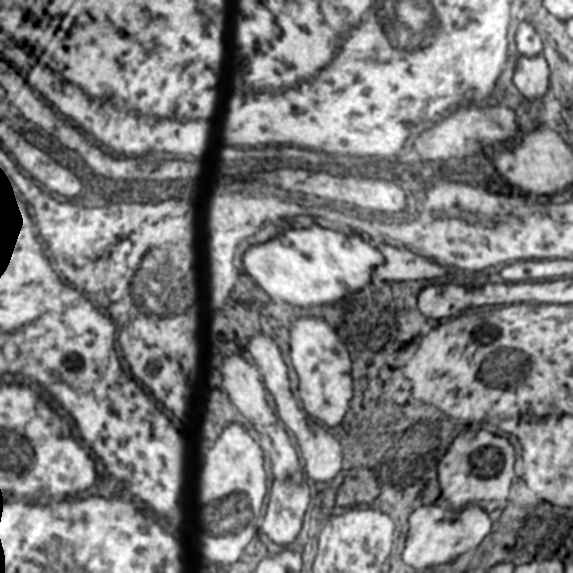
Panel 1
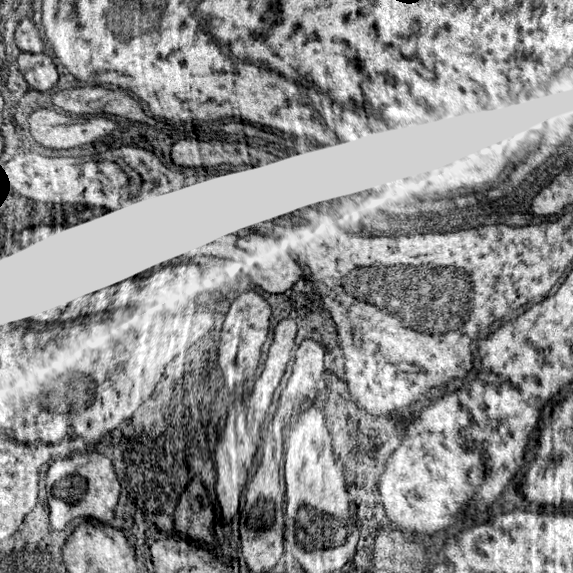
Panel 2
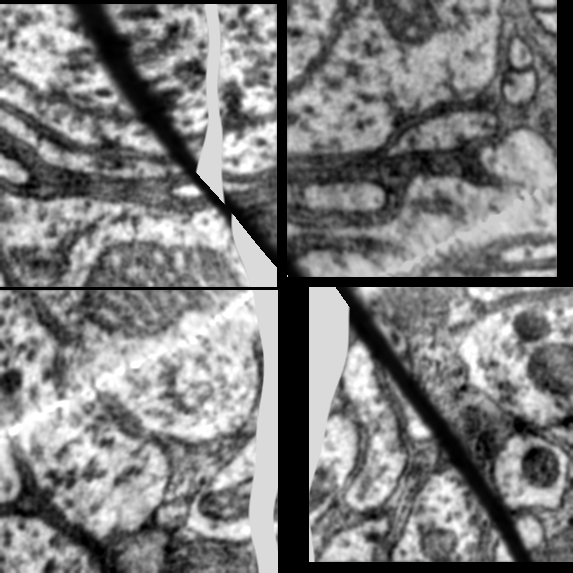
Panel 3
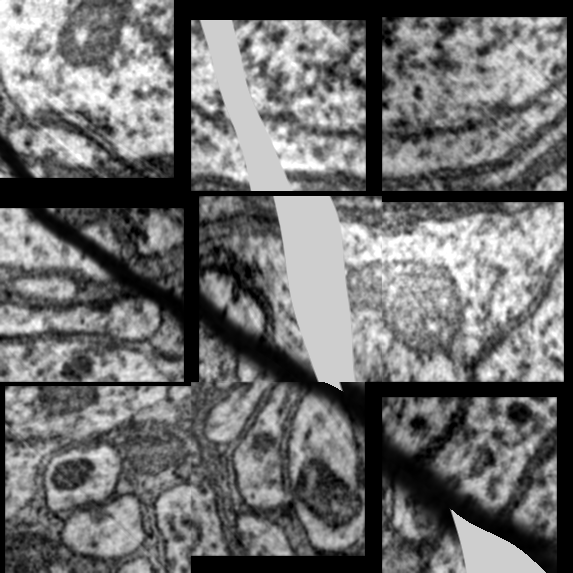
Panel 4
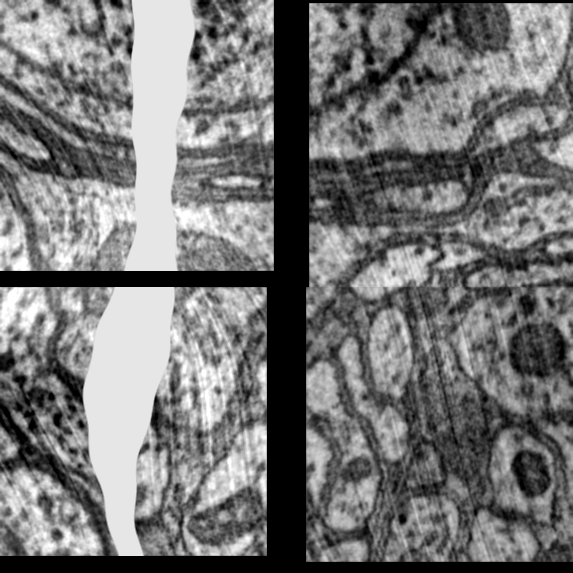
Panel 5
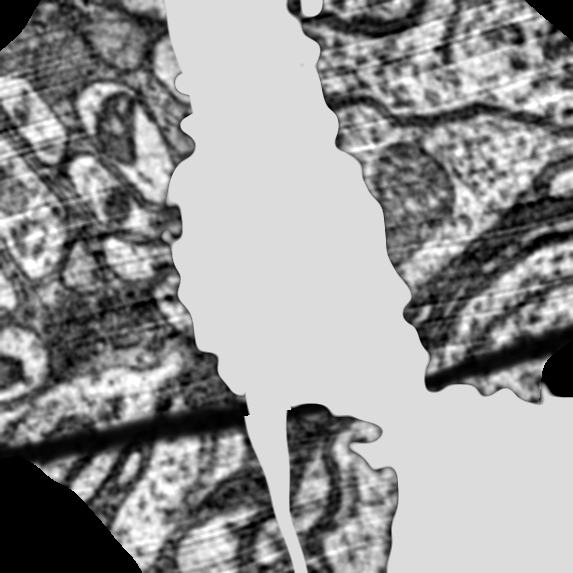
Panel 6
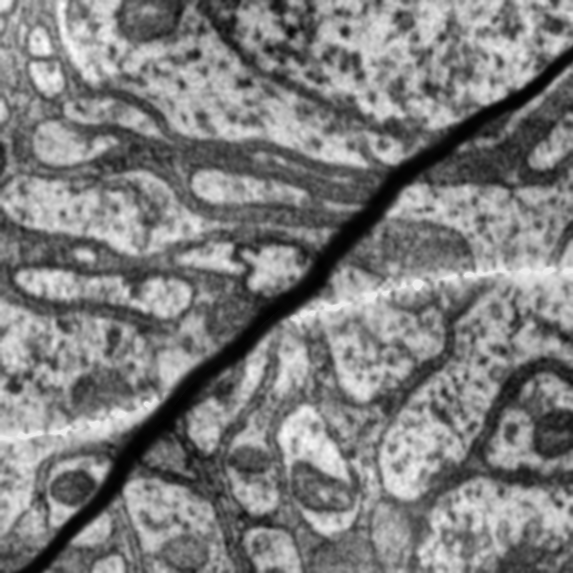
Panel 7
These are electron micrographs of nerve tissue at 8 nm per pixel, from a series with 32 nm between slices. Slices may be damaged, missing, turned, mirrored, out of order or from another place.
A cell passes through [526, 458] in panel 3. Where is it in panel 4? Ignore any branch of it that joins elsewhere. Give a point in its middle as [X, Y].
[80, 476]

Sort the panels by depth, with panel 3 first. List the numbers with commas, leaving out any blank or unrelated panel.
3, 1, 4, 5, 6, 7, 2

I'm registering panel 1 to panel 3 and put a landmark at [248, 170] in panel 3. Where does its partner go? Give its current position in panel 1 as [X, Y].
[244, 139]

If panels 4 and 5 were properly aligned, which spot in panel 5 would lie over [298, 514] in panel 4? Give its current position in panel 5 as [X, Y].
[254, 541]

